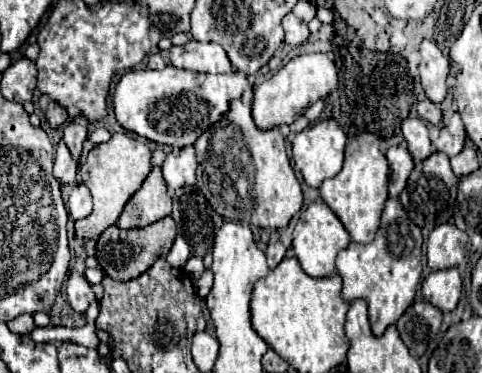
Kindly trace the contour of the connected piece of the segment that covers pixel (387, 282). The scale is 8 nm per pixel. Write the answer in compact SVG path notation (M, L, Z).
M388 199L384 205L382 225L368 245L350 243L338 253L336 271L342 277L342 299L352 303L354 299L366 299L368 319L372 333L380 337L386 327L394 325L402 313L412 305L416 287L422 277L422 233L408 219L398 199Z

